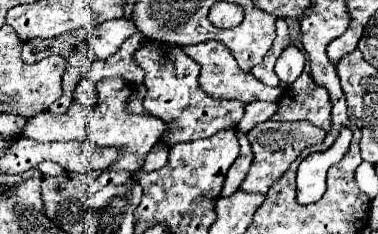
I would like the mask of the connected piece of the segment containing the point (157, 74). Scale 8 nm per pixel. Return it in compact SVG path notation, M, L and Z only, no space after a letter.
M145 41L135 53L135 63L145 71L143 85L147 87L147 95L143 99L143 107L153 115L163 119L167 125L167 131L163 133L163 141L167 145L183 143L183 141L195 141L203 137L211 137L213 133L221 129L235 129L241 121L247 103L233 101L233 99L213 99L207 95L201 85L197 83L201 65L193 61L181 45L173 43L161 43L161 41Z

